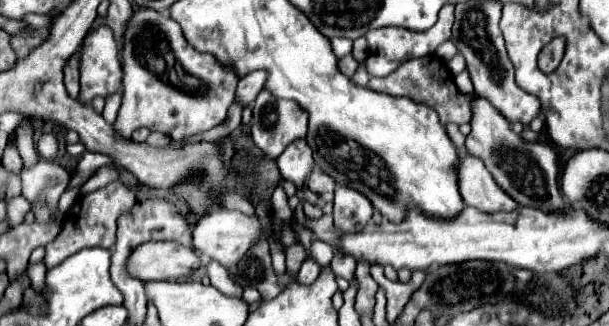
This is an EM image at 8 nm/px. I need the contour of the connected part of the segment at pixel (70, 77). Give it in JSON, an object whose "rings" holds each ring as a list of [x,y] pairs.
{"rings":[[[71,56],[69,62],[65,64],[65,88],[67,88],[67,94],[81,102],[79,98],[79,60],[77,56]]]}

